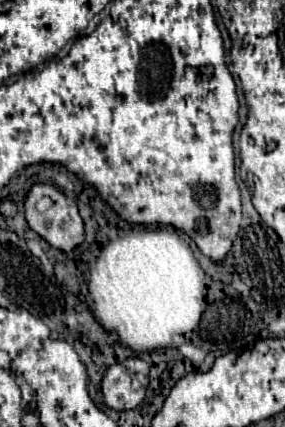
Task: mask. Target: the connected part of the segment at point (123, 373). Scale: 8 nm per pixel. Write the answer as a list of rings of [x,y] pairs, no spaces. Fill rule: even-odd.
[[[131,357],[109,367],[107,375],[103,377],[101,391],[107,407],[127,411],[143,401],[147,385],[149,365],[139,357]]]

